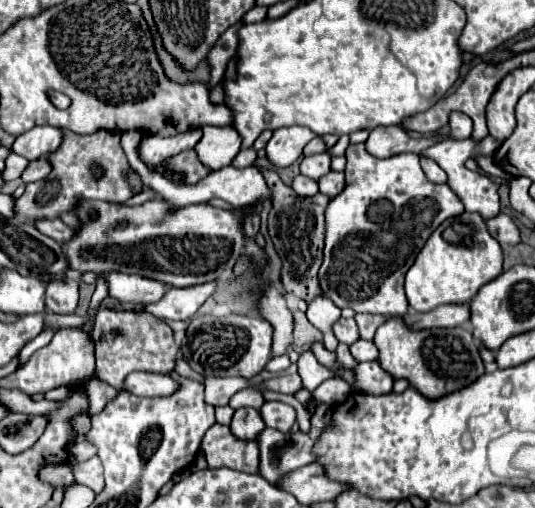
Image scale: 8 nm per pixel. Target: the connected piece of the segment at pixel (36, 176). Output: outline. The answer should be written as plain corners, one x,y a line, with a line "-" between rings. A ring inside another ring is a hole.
38,158
26,166
21,179
25,184
44,180
50,174
50,168
52,168
52,164
48,158

